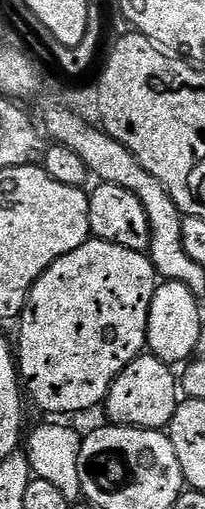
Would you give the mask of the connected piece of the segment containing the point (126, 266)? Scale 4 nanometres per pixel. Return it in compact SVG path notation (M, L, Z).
M94 237L81 244L73 253L65 253L65 257L58 259L33 285L29 293L29 301L25 305L23 314L17 320L19 326L19 343L17 339L17 366L21 376L22 386L26 394L43 411L48 411L48 416L65 417L61 415L75 415L78 411L87 411L106 400L113 381L124 369L139 355L144 354L147 347L147 322L149 321L149 305L153 301L153 293L157 286L155 266L144 252L125 249L121 245L106 243Z

